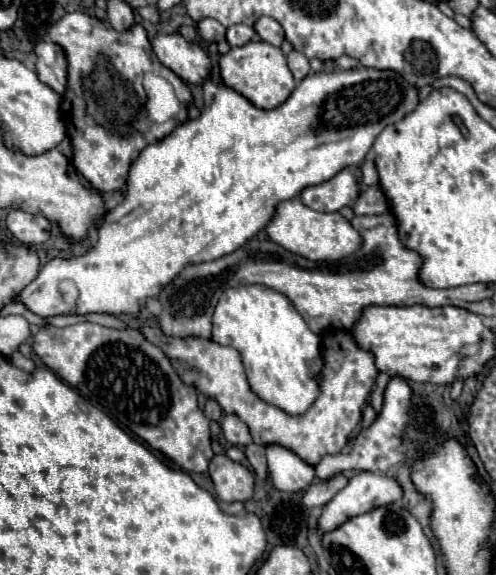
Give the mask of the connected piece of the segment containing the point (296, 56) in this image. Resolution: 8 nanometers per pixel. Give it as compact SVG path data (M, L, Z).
M292 51L286 55L288 59L288 67L296 79L296 83L300 83L300 79L304 79L308 73L310 73L310 65L308 65L308 59L304 55L300 55L298 51Z

